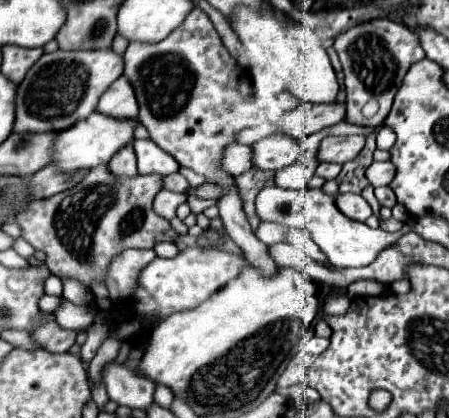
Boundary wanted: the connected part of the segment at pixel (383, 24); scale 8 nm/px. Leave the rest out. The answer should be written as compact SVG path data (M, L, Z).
M378 18L374 30L362 30L362 38L356 38L354 42L334 42L334 46L338 46L336 52L344 70L348 106L346 122L370 128L382 126L408 68L426 56L418 36L414 34L414 30L408 30L386 18Z

